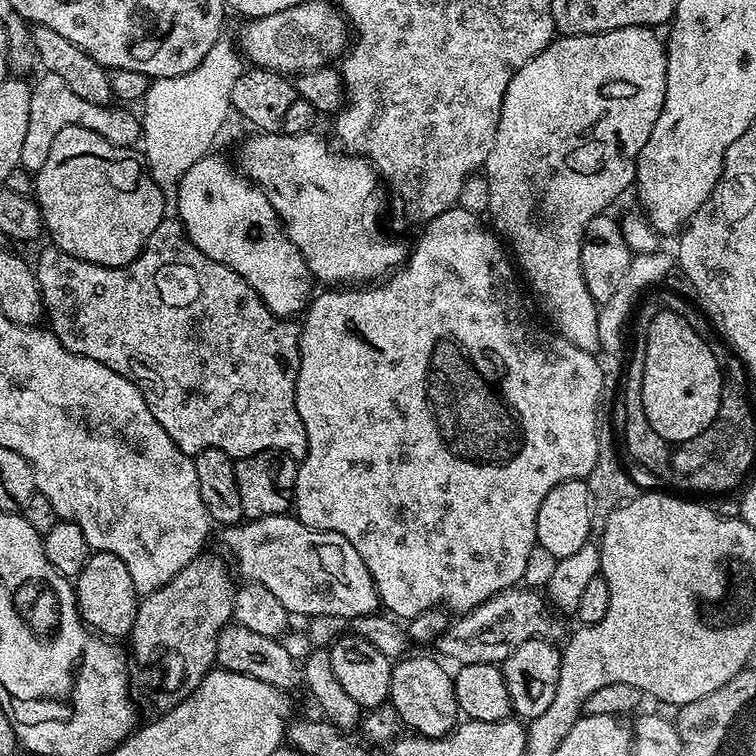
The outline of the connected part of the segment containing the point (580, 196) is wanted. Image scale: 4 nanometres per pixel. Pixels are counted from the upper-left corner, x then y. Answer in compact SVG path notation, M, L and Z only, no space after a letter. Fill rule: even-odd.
M626 26L593 36L553 39L546 50L530 58L510 78L494 146L482 165L482 172L488 175L491 227L506 241L522 276L524 271L529 286L540 295L545 310L552 315L555 331L590 353L600 347L598 305L582 278L582 238L590 218L601 215L607 204L633 187L636 159L650 138L650 130L654 130L654 122L658 122L658 114L662 114L668 50L656 34L651 28Z

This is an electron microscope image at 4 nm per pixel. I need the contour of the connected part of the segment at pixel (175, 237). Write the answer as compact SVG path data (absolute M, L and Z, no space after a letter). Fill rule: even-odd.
M165 219L158 222L158 230L154 230L154 234L150 234L150 238L146 242L146 246L138 254L138 258L131 260L126 266L116 269L116 276L108 276L108 280L100 280L100 296L104 296L104 300L108 300L108 308L120 308L120 296L124 296L124 300L128 300L128 308L132 308L132 324L108 324L108 328L120 328L120 336L104 336L104 332L96 332L96 328L104 328L104 324L80 324L80 328L84 328L84 340L88 340L88 328L92 328L92 340L88 340L88 344L92 344L92 352L96 352L96 348L100 348L100 352L96 352L94 362L102 362L102 366L106 366L110 370L114 370L118 374L122 374L122 378L132 381L137 390L142 394L142 398L146 402L146 406L150 410L150 414L154 414L156 421L162 426L162 430L166 430L166 434L170 434L170 438L177 444L180 449L188 456L195 458L202 450L207 448L217 448L231 456L236 465L236 477L238 478L238 491L242 498L242 510L248 520L260 520L264 516L279 516L287 513L294 504L294 488L291 483L276 484L276 464L264 452L285 452L288 456L293 456L296 462L303 460L308 443L306 442L306 430L302 426L302 418L298 418L298 406L296 405L296 375L298 374L298 362L300 361L300 330L299 327L291 319L275 316L266 305L262 302L262 298L258 298L258 294L246 282L246 278L242 278L238 274L234 274L234 270L230 270L230 266L222 266L222 262L214 262L214 258L206 258L206 254L202 254L202 250L198 250L198 246L194 246L194 242L190 242L190 238L186 234L184 225L179 219ZM128 280L132 280L132 288L136 288L136 292L128 292Z

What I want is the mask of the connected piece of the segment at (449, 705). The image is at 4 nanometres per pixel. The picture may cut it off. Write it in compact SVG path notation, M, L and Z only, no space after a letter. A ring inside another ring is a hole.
M405 655L392 665L390 703L400 716L401 725L408 724L417 736L447 736L456 727L462 713L456 701L456 686L451 671L447 672L428 656Z

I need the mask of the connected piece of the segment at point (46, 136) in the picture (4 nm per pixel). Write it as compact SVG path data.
M44 72L41 77L40 81L32 84L30 123L26 125L26 139L22 142L21 168L33 174L40 172L50 154L50 142L54 142L54 134L58 134L58 130L66 130L66 126L82 126L86 130L94 130L105 136L111 144L123 148L135 149L141 143L142 124L137 113L135 116L132 110L124 106L86 102L86 98L78 98L78 94L74 94L74 90L70 90L70 86L58 78L58 74Z

